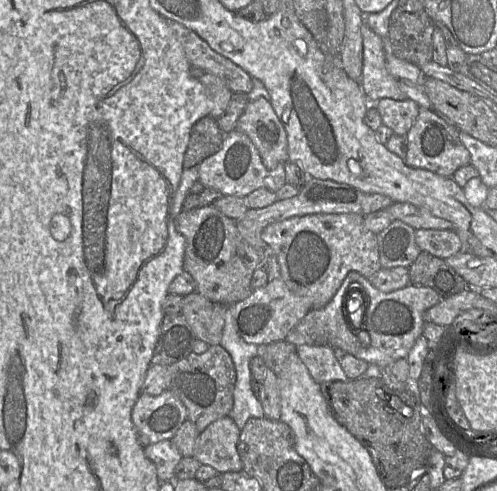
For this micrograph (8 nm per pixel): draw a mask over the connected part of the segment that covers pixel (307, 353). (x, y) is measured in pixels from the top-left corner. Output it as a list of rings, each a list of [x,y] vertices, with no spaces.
[[[297,346],[297,354],[317,384],[349,379],[334,355],[330,346]]]

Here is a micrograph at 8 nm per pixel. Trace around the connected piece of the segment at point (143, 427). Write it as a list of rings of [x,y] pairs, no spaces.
[[[170,389],[157,396],[141,393],[132,408],[132,421],[142,448],[171,440],[186,419],[186,407]]]

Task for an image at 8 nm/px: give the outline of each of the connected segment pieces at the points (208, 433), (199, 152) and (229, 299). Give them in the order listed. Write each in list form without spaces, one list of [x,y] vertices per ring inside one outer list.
[[[230,416],[212,422],[199,434],[193,457],[201,464],[215,468],[218,474],[243,471],[237,448],[240,433]]]
[[[211,116],[198,120],[190,132],[183,168],[195,167],[207,157],[215,154],[221,148],[226,134],[228,133],[221,131],[216,119]]]
[[[214,205],[182,210],[174,218],[175,228],[186,241],[183,269],[196,282],[196,291],[211,301],[231,306],[252,293],[251,279],[255,269],[264,264],[264,257],[241,236],[237,221],[224,215]]]

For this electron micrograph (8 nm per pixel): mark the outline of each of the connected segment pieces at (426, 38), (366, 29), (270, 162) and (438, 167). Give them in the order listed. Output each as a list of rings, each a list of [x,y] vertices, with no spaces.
[[[399,7],[389,21],[392,54],[417,66],[432,60],[435,22],[426,11],[406,12]]]
[[[366,22],[361,27],[363,61],[360,84],[370,103],[383,98],[398,101],[408,99],[398,81],[386,69],[383,39]]]
[[[260,97],[250,101],[234,130],[250,138],[268,170],[289,160],[287,133],[270,100]]]
[[[421,108],[412,127],[405,136],[405,164],[413,168],[426,169],[443,177],[451,177],[462,166],[471,162],[470,153],[462,143],[459,130],[447,123],[434,110]]]

